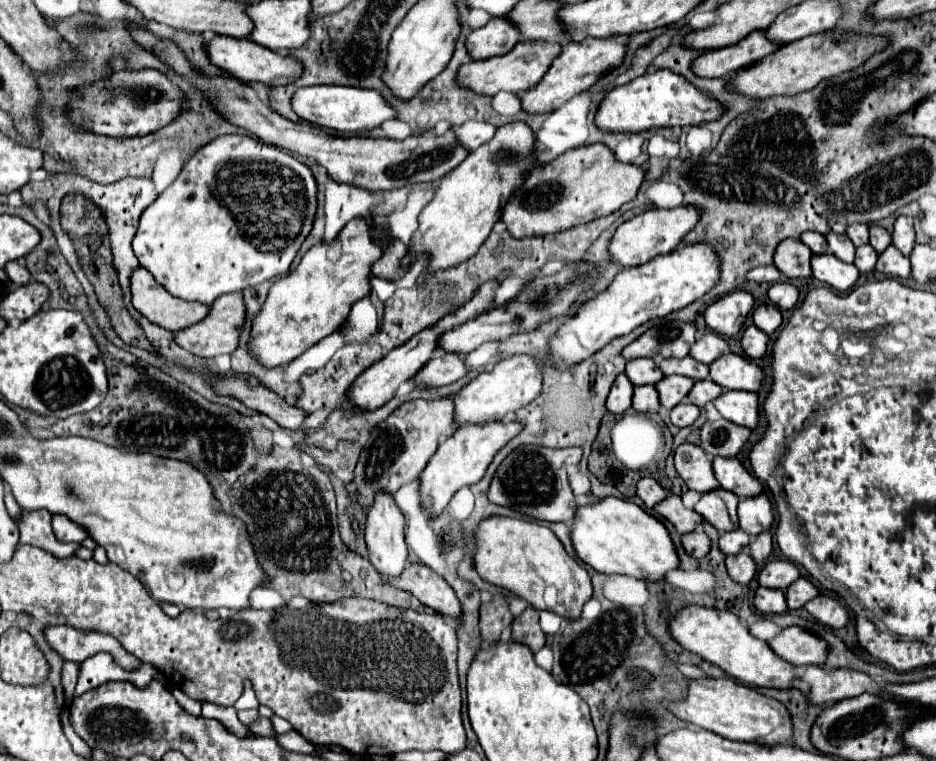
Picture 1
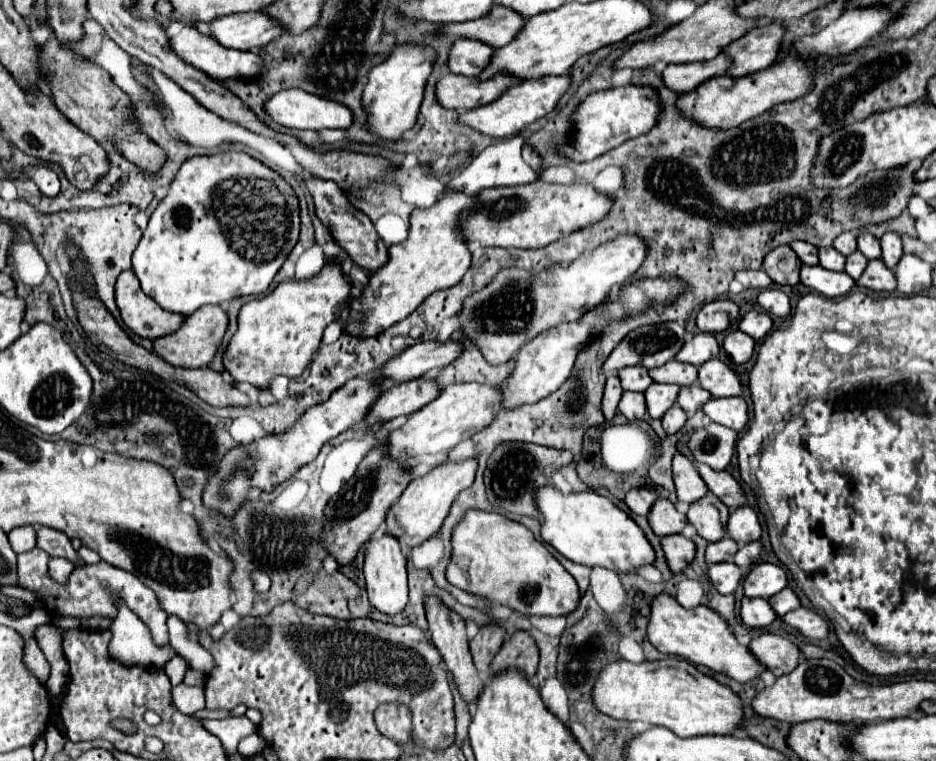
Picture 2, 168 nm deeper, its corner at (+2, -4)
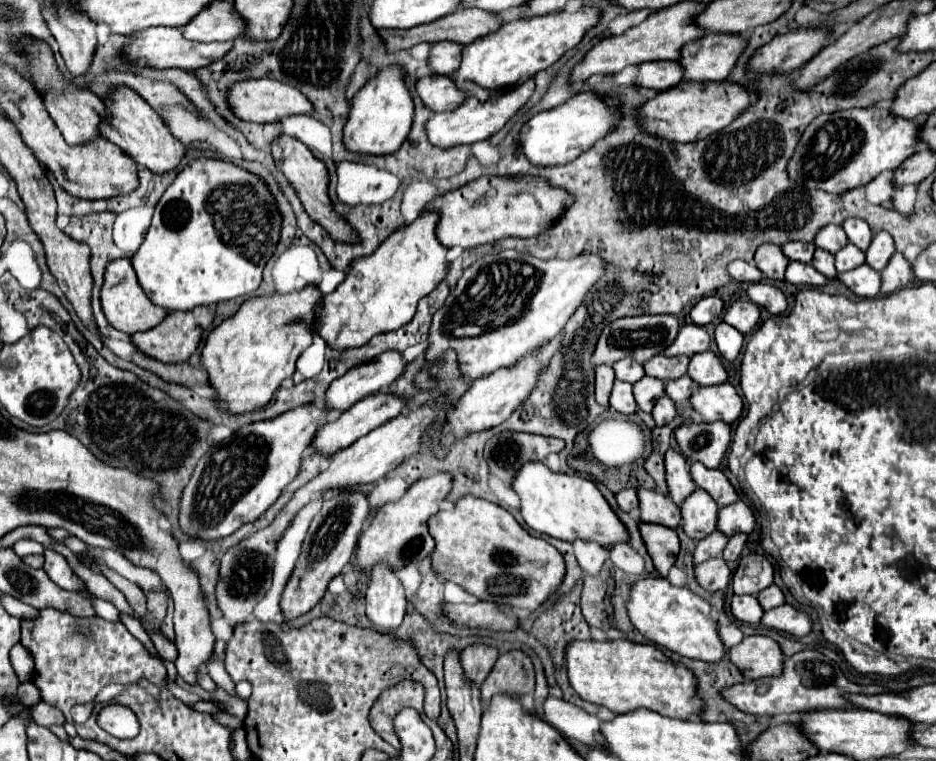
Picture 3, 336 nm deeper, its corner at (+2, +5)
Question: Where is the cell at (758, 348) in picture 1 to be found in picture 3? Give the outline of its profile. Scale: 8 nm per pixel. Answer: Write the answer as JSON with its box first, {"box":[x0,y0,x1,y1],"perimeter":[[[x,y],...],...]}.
{"box":[715,322,743,362],"perimeter":[[[721,322],[721,324],[715,328],[715,342],[717,342],[719,354],[721,354],[725,360],[733,362],[733,360],[739,356],[739,352],[741,352],[743,334],[741,334],[737,328],[729,326],[727,322]]]}

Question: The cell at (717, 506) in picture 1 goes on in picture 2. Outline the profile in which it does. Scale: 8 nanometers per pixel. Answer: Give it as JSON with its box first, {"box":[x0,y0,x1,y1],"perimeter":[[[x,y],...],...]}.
{"box":[687,493,729,543],"perimeter":[[[707,493],[705,497],[689,505],[687,519],[691,519],[691,525],[705,541],[713,543],[725,537],[729,509],[725,509],[725,505],[721,505],[721,501],[713,497],[713,493]]]}

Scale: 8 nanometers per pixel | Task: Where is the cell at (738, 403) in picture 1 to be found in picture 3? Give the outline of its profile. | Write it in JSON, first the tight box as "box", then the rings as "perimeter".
{"box":[691,382,743,424],"perimeter":[[[725,382],[719,386],[701,386],[691,396],[691,406],[703,416],[703,422],[723,420],[733,424],[743,410],[743,400],[737,390]]]}

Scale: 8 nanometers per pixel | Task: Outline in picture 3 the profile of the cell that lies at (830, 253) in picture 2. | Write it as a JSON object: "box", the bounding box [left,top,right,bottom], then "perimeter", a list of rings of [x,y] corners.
{"box":[811,248,837,278],"perimeter":[[[817,248],[817,250],[815,250],[815,256],[813,256],[813,260],[811,260],[811,264],[813,264],[821,274],[825,274],[825,276],[829,276],[829,278],[835,278],[835,276],[837,276],[835,256],[833,256],[831,252],[827,252],[827,250]]]}

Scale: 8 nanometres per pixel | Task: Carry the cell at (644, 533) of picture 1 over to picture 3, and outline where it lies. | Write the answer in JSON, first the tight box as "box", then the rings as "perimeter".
{"box":[513,462,629,548],"perimeter":[[[533,462],[533,464],[525,464],[525,468],[517,472],[517,478],[513,480],[513,490],[521,498],[521,514],[525,524],[541,534],[565,542],[575,542],[575,540],[595,542],[603,548],[629,542],[627,526],[607,504],[607,500],[603,498],[603,494],[599,492],[593,480],[581,476],[569,476],[569,474],[555,474],[545,464]]]}

